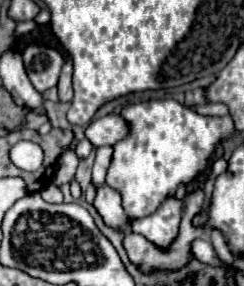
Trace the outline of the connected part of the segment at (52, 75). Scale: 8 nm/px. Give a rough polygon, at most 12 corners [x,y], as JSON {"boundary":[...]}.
{"boundary":[[30,45],[26,73],[40,93],[58,83],[64,57],[56,49]]}

